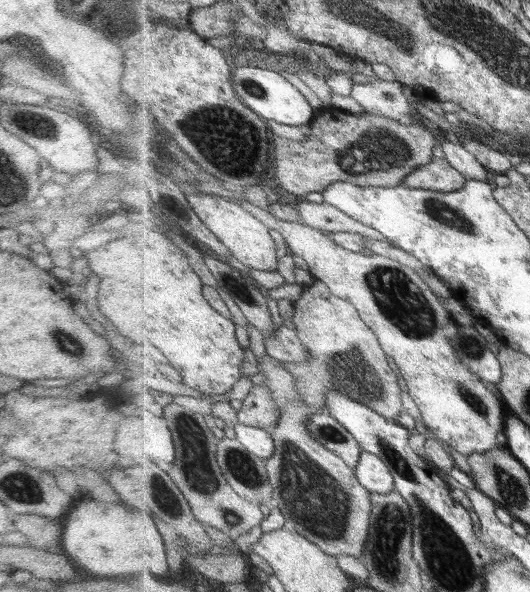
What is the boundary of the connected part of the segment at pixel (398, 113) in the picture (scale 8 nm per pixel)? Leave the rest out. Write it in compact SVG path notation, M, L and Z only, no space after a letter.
M372 80L366 84L355 84L352 95L367 113L382 115L396 121L421 122L414 104L403 93L399 81Z

